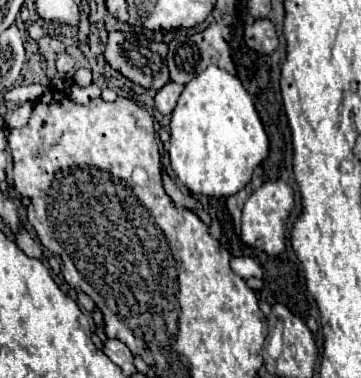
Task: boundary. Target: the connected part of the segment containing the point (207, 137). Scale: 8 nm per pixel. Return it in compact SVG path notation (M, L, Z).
M209 65L203 73L193 77L189 85L185 85L169 123L171 133L171 167L177 175L177 179L191 191L207 197L227 197L241 191L249 179L253 169L267 157L269 153L269 141L265 135L265 129L261 125L261 119L255 111L251 95L245 91L241 81L227 73L225 69L217 65Z

